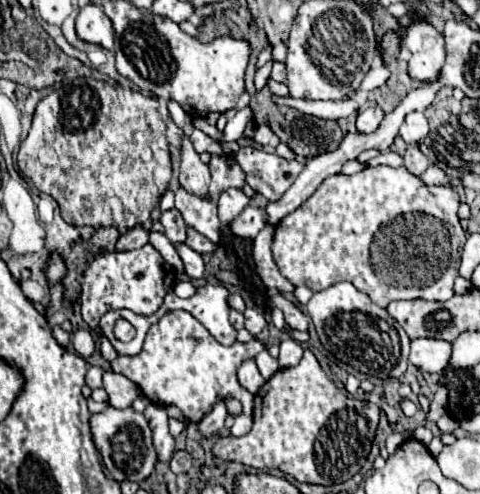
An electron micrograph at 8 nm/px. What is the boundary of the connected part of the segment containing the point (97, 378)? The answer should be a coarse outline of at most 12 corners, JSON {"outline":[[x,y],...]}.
{"outline":[[92,366],[85,377],[94,390],[103,386],[103,369]]}

